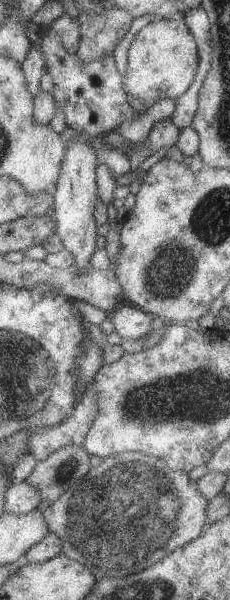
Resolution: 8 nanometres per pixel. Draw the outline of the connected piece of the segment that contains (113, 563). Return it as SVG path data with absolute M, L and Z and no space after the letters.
M125 451L118 455L105 457L100 466L91 467L89 472L77 481L73 486L70 486L57 500L54 500L50 506L44 511L45 520L47 521L51 533L57 533L61 537L63 554L73 560L79 561L92 570L92 573L98 580L105 577L113 577L118 579L129 575L134 575L135 572L141 572L165 558L169 553L172 553L176 548L181 548L195 540L202 532L206 530L208 524L208 498L205 498L198 487L198 481L189 477L189 473L185 471L173 470L158 458L151 458L137 451Z

